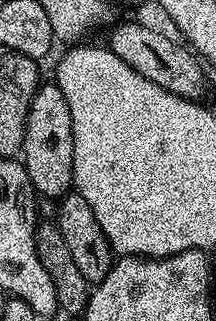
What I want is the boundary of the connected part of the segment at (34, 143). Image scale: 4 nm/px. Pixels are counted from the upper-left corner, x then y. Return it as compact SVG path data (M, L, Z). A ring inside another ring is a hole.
M57 82L39 83L32 106L28 106L20 160L26 165L30 185L39 197L57 201L74 188L72 110L68 110L68 98L64 98Z

